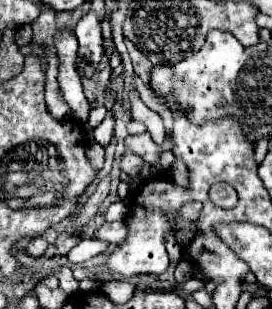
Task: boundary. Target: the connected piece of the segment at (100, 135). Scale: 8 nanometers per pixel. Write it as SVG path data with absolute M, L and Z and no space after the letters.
M108 110L106 118L102 120L102 124L94 130L94 138L96 138L96 142L98 142L102 148L106 148L106 146L110 144L112 134L114 134L114 126L116 126L116 116L114 116L112 110Z

